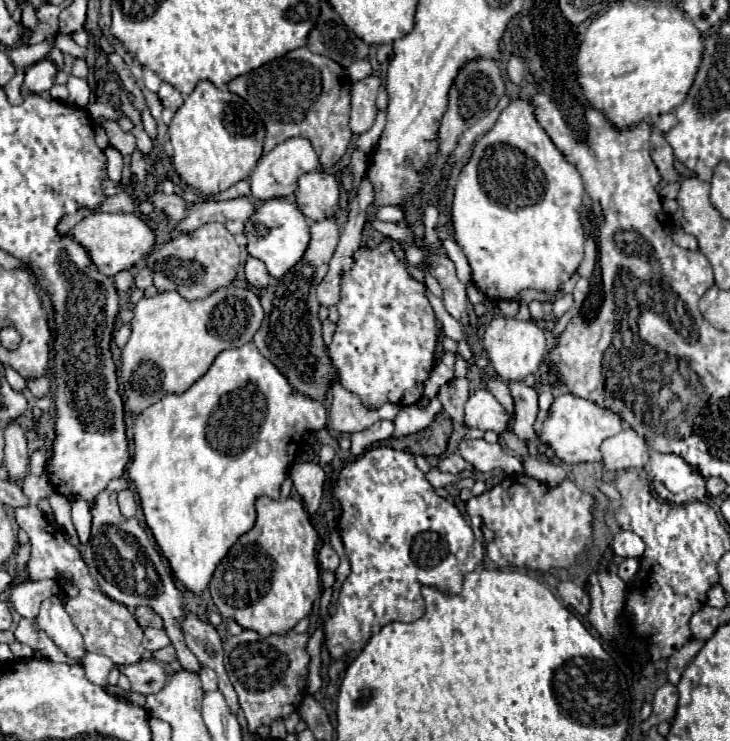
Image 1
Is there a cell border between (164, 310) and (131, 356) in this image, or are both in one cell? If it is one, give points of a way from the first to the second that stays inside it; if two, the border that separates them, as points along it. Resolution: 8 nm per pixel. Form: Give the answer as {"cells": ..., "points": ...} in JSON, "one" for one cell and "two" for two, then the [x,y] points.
{"cells":"one","points":[[146,336]]}

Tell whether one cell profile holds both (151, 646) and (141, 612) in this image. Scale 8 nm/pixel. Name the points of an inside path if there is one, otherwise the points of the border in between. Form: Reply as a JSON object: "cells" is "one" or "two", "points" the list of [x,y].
{"cells":"two","points":[[143,629],[149,627],[163,629]]}

